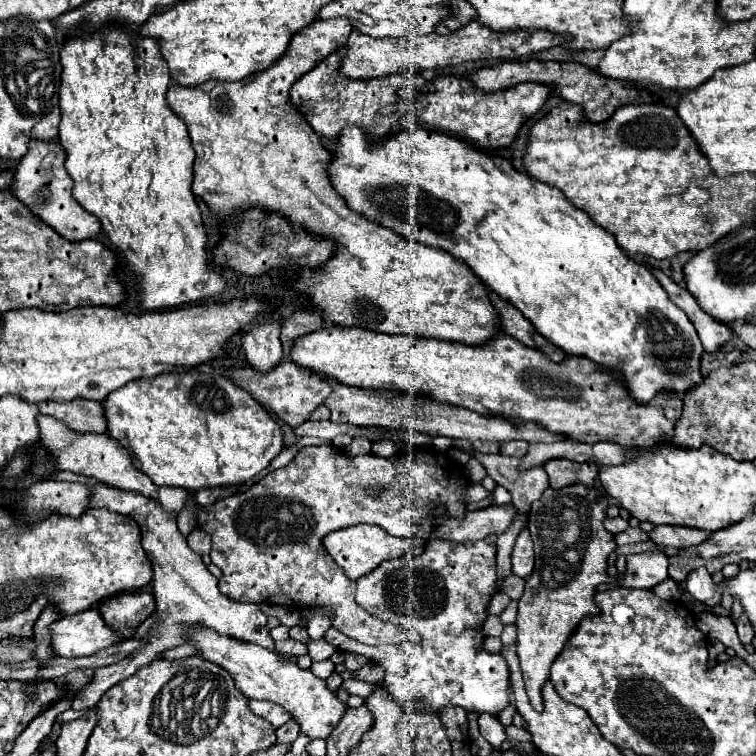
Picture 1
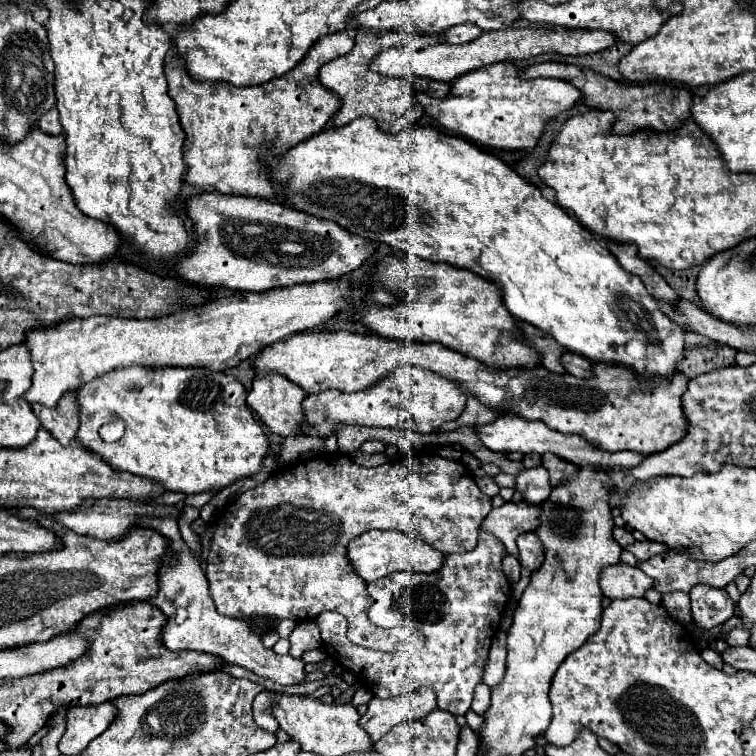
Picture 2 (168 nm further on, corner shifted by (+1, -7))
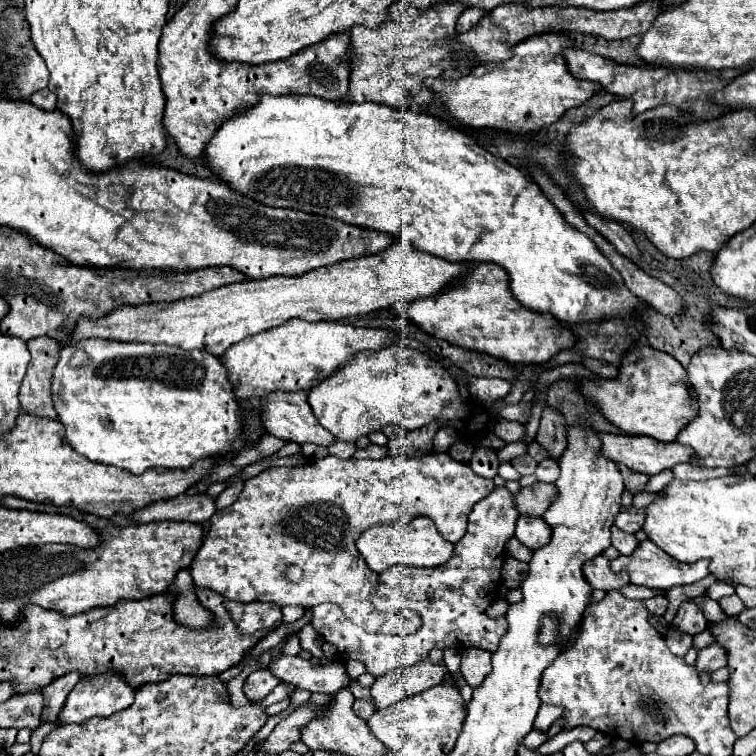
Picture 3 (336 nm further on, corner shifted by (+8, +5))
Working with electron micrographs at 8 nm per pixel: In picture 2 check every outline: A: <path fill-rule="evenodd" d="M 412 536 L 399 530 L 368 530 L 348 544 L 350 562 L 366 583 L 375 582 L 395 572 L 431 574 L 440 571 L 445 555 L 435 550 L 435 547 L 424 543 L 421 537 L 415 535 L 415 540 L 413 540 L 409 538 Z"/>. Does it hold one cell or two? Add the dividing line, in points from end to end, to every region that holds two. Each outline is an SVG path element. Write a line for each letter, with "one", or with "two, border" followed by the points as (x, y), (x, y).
A: one

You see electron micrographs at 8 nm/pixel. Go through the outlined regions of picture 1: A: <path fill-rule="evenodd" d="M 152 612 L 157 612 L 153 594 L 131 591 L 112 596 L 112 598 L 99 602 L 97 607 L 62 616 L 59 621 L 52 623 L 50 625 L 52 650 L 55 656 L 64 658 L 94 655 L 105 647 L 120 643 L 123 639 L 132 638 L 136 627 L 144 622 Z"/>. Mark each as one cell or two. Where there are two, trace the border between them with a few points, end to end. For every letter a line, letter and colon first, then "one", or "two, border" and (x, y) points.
A: two, border (97, 607), (103, 620), (118, 631), (123, 638)

